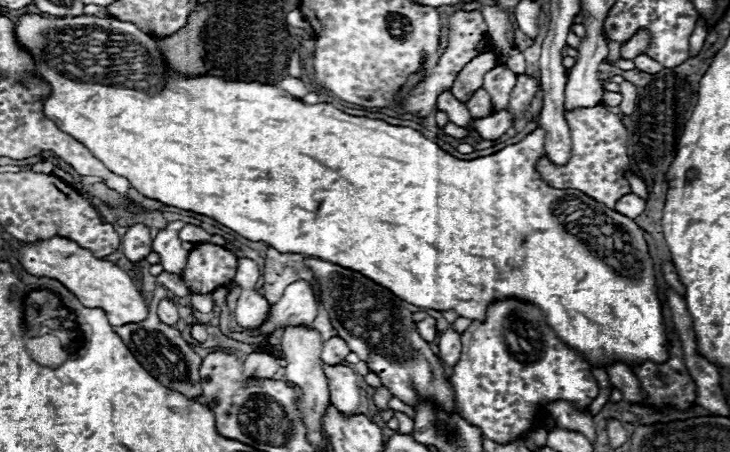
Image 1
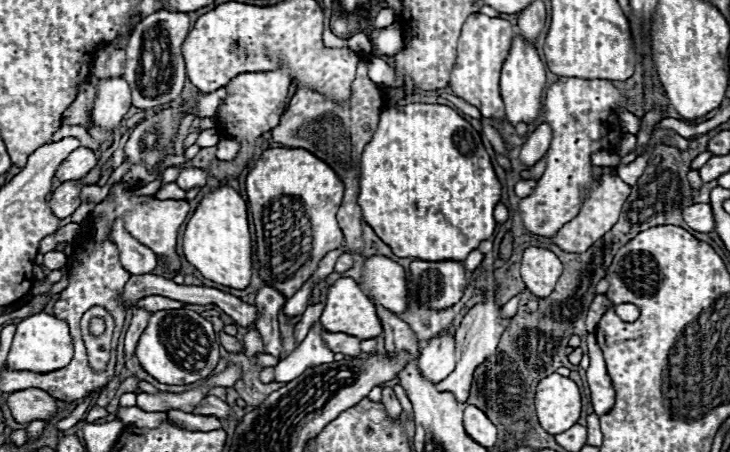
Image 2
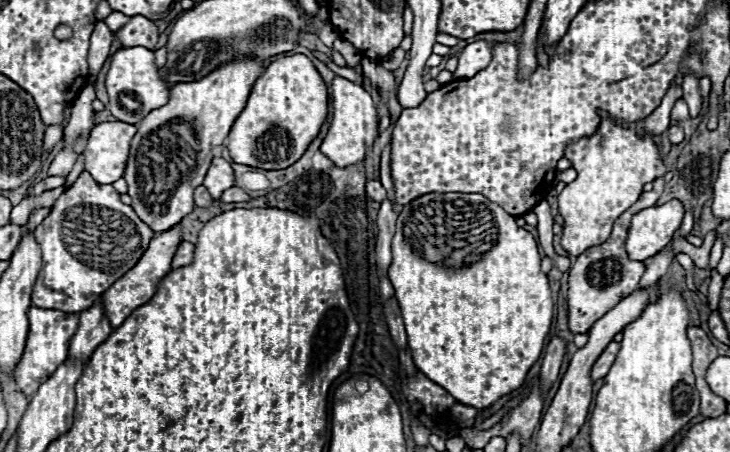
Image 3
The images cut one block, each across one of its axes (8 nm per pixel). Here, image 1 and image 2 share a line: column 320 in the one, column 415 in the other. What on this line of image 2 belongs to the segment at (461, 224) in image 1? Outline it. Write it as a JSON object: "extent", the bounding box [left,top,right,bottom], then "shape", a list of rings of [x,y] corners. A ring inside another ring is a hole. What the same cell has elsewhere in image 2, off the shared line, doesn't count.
{"extent":[360,104,502,262],"shape":[[[408,104],[388,108],[380,114],[374,138],[366,144],[360,162],[360,194],[364,220],[374,228],[384,244],[400,258],[442,262],[462,262],[480,242],[494,234],[494,206],[500,202],[502,184],[490,164],[480,134],[456,110],[442,104]]]}

